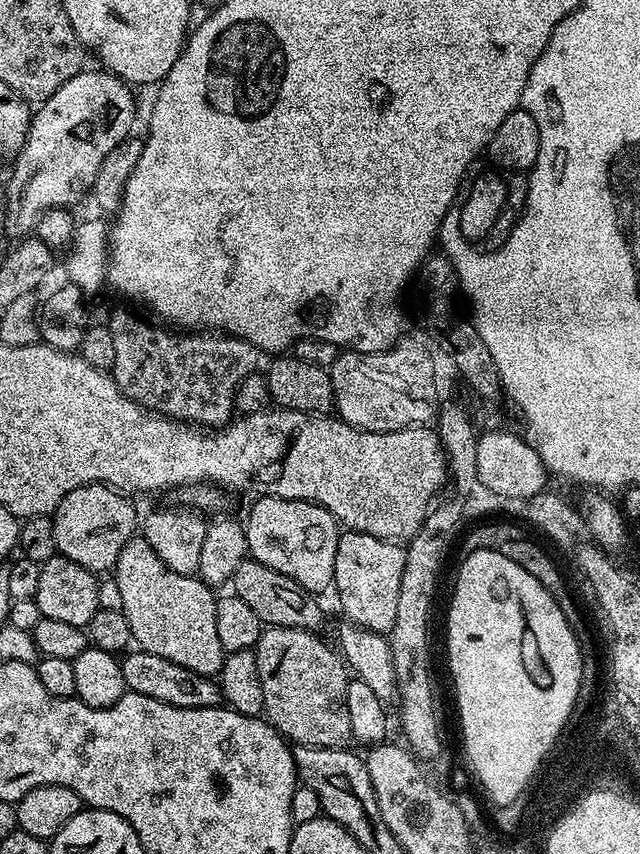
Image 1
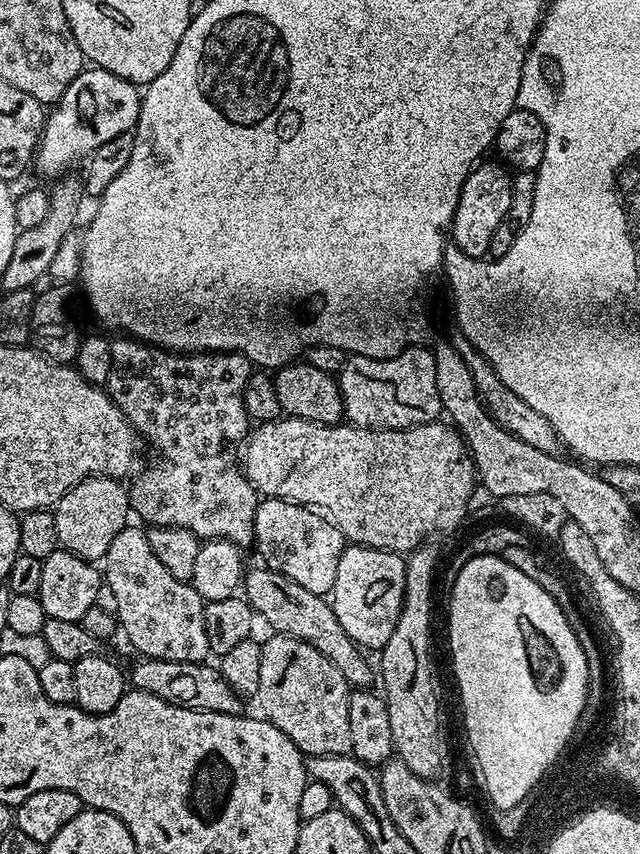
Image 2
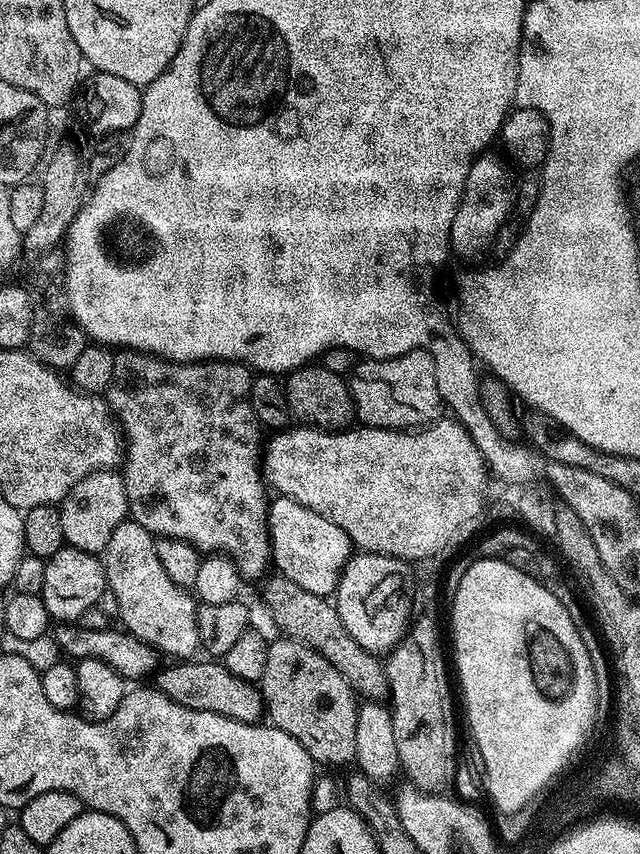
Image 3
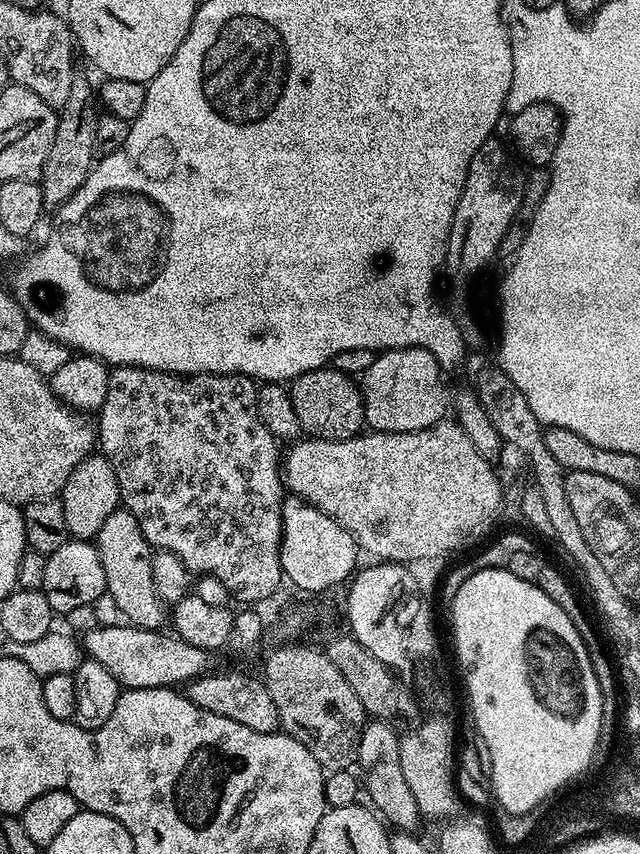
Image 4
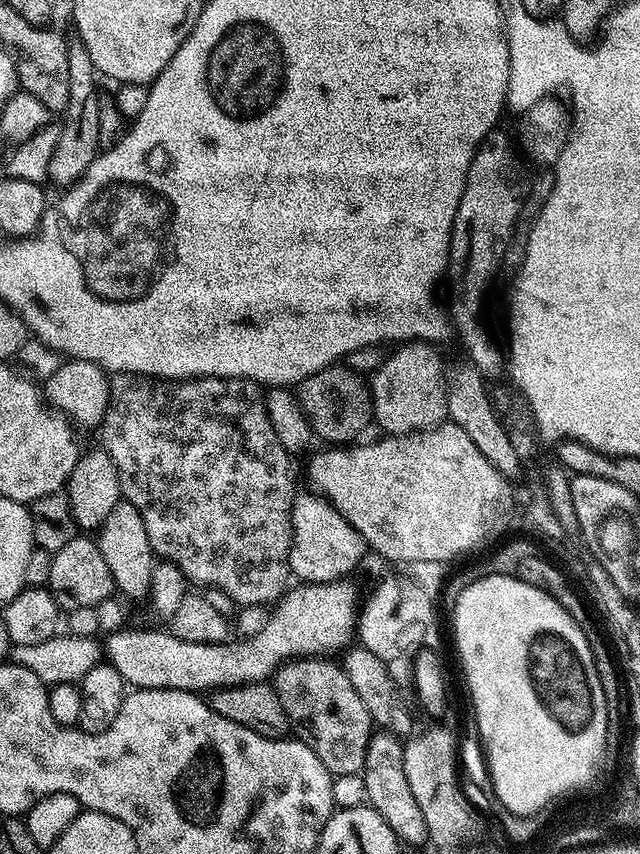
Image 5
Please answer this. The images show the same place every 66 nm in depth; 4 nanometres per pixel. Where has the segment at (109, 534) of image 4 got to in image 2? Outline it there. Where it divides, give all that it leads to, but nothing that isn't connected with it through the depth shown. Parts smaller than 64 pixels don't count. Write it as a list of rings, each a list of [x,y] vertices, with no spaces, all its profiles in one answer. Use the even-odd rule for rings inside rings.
[[[132,527],[118,530],[102,561],[103,583],[114,590],[118,602],[114,615],[119,627],[143,657],[195,664],[207,661],[210,653],[204,617],[205,600],[193,590],[191,583],[176,580],[174,574],[158,562],[154,550],[150,550],[147,531],[143,527]]]

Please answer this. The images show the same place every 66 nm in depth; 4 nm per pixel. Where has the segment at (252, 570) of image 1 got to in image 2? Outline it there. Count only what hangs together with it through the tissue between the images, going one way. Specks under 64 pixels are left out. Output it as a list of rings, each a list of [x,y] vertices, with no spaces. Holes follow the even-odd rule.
[[[256,568],[253,572],[251,569],[245,575],[242,585],[243,599],[248,601],[253,613],[258,614],[259,619],[261,616],[272,627],[273,633],[298,638],[314,646],[314,650],[318,650],[326,658],[330,658],[334,666],[338,666],[342,678],[346,678],[346,682],[353,689],[367,689],[371,685],[368,683],[372,676],[374,680],[373,665],[372,668],[368,665],[368,660],[364,657],[367,655],[360,645],[348,637],[346,630],[342,630],[342,622],[338,622],[331,603],[325,597],[298,586],[298,582],[286,578],[282,573],[265,568]]]

